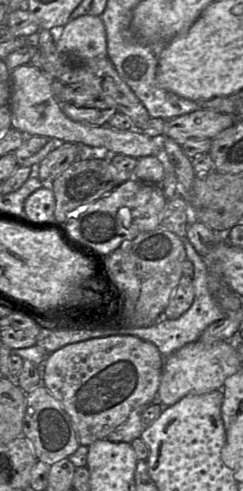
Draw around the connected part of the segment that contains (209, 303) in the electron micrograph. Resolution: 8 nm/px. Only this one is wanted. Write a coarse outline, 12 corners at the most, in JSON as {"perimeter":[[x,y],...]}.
{"perimeter":[[186,237],[195,296],[177,319],[117,334],[154,344],[164,358],[226,317],[209,290],[205,262]]}

